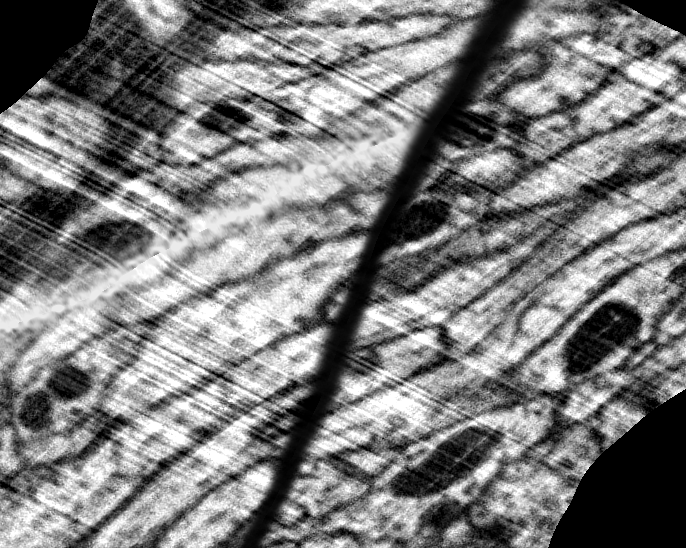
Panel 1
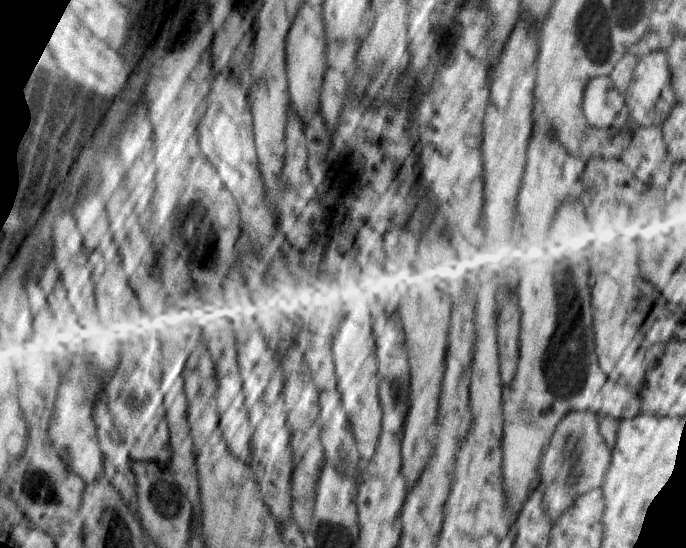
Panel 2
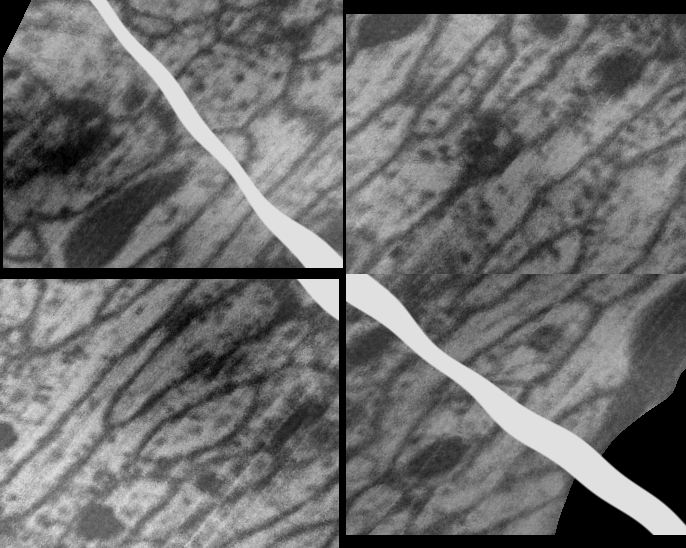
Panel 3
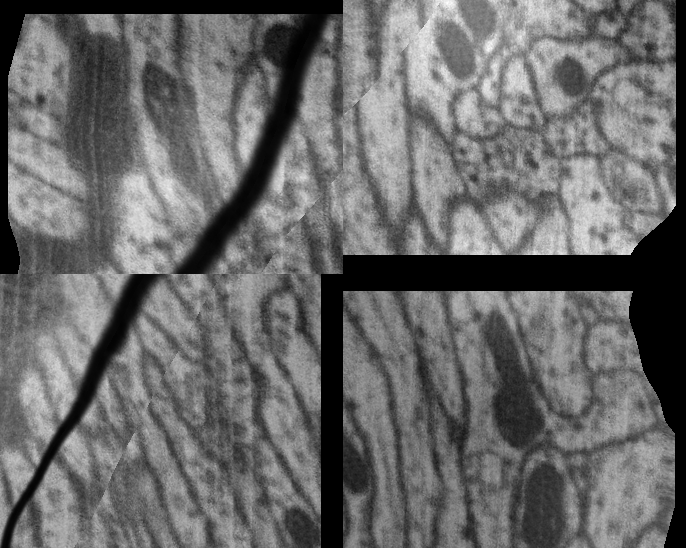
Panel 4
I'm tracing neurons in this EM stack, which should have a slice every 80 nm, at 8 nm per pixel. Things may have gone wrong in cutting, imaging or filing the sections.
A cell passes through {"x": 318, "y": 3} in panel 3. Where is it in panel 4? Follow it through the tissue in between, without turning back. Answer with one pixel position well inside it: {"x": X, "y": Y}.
{"x": 518, "y": 103}

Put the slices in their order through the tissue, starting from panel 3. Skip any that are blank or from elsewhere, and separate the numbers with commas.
3, 2, 4, 1

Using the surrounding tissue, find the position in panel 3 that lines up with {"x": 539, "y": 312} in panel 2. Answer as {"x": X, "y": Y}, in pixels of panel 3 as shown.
{"x": 160, "y": 221}

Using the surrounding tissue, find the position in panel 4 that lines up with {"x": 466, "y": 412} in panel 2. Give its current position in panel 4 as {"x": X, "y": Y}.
{"x": 429, "y": 478}

